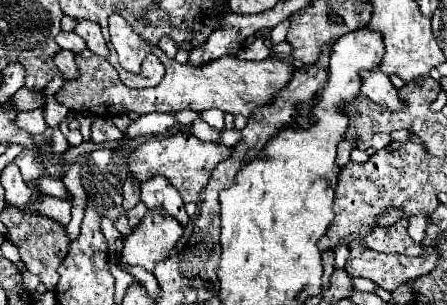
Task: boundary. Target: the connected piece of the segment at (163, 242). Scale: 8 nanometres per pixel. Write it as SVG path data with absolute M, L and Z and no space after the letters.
M147 211L133 233L125 237L119 265L125 269L139 265L153 273L157 261L169 257L169 251L175 247L181 235L183 227L175 219L169 219L169 215L161 215L159 211Z

